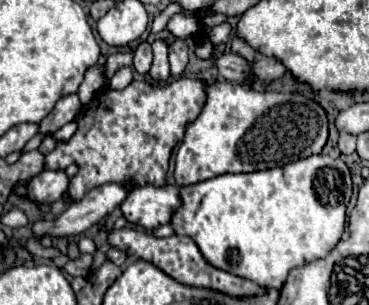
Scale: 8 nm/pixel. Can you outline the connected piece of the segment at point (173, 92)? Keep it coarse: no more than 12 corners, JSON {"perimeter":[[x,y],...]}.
{"perimeter":[[134,80],[94,94],[46,168],[106,182],[164,186],[204,82]]}

